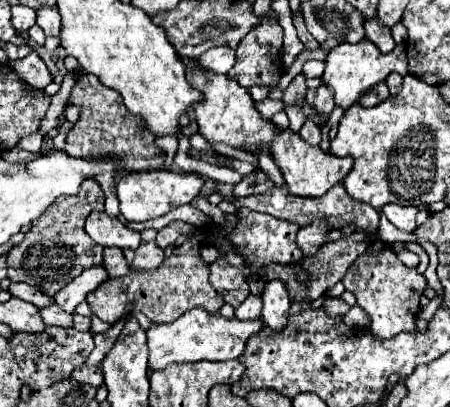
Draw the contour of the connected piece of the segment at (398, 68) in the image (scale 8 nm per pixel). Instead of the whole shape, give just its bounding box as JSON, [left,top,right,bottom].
[322,38,408,110]

